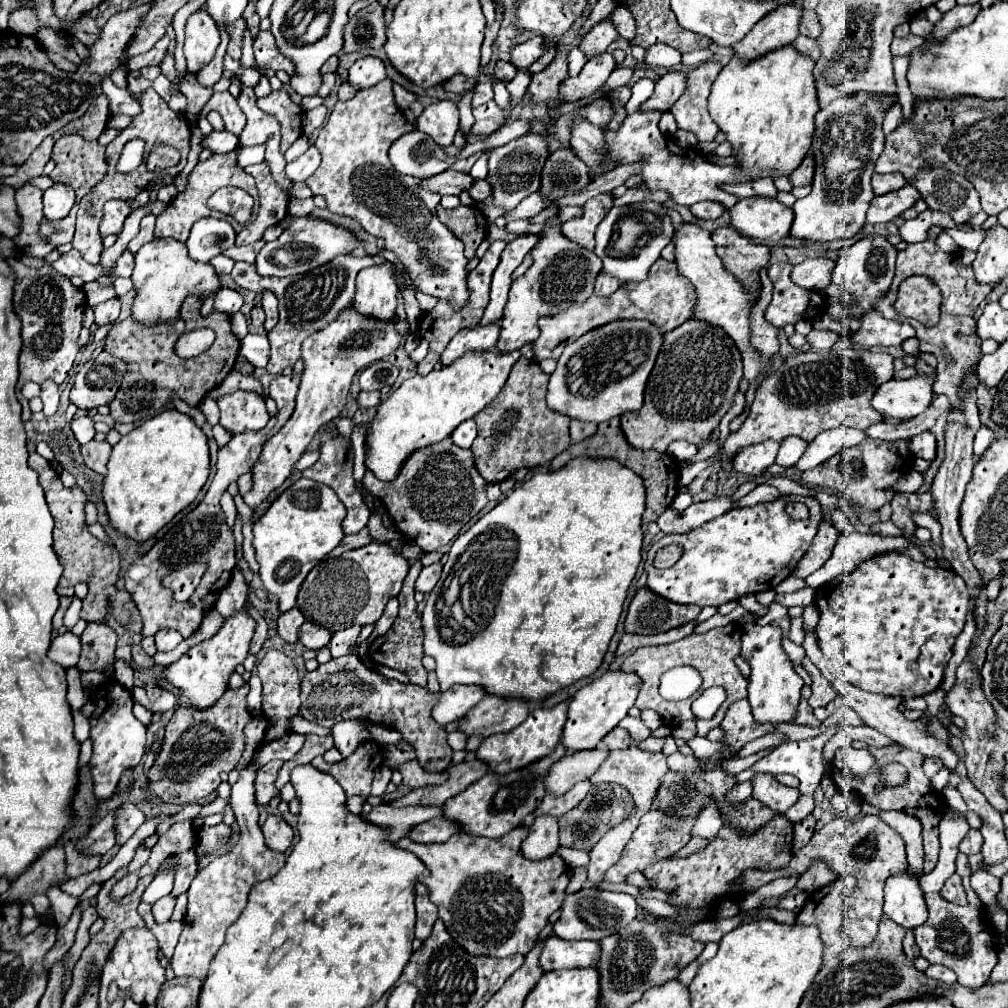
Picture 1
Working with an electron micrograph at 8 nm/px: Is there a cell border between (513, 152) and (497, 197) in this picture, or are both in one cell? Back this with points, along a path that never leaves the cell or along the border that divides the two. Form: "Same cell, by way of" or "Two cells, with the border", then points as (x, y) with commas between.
Same cell, by way of (502, 175)

